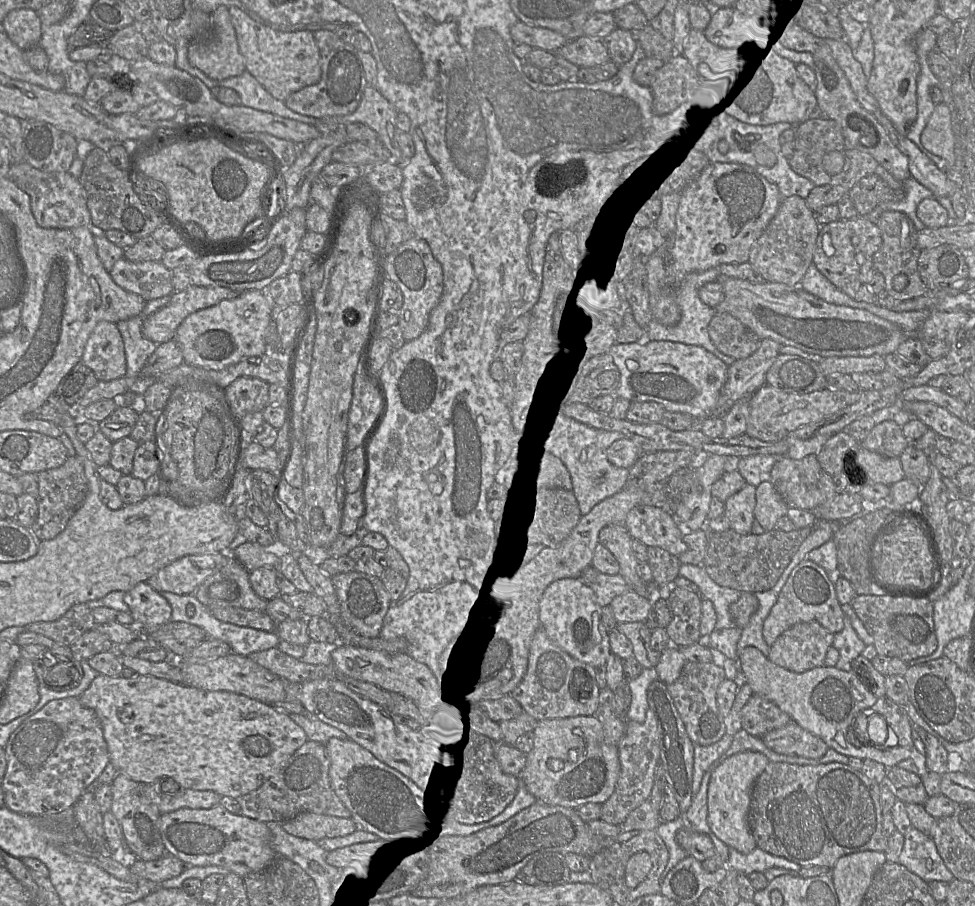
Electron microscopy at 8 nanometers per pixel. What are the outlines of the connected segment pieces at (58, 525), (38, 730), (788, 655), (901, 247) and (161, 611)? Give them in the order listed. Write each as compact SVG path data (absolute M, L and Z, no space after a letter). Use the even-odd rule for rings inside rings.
M78 455L69 456L60 467L38 472L37 476L38 516L30 530L40 541L51 540L65 530L71 517L84 503L89 490L89 482L84 472L84 464Z
M77 697L51 700L45 704L12 732L4 750L7 759L6 772L1 781L4 804L11 811L25 816L55 816L71 810L110 762L97 714L83 706Z
M818 622L798 623L784 631L770 647L767 658L795 673L824 666L834 634Z
M898 211L884 212L878 222L882 234L882 246L874 255L874 268L885 279L885 291L896 301L909 300L928 293L928 287L923 283L918 272L918 258L921 249L917 245L917 233L912 221L907 215Z
M147 582L136 584L130 591L125 592L124 602L129 606L135 627L140 633L151 633L171 622L172 608L169 602Z

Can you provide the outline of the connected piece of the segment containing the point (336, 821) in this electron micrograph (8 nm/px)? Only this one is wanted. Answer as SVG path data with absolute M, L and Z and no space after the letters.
M303 812L282 823L283 829L294 836L318 841L323 838L345 836L358 830L352 818L340 818Z

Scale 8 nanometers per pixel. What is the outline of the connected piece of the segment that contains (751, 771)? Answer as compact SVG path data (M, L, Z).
M744 751L713 764L707 790L707 822L722 842L742 854L749 854L756 848L748 824L748 812L754 783L769 762L760 752Z

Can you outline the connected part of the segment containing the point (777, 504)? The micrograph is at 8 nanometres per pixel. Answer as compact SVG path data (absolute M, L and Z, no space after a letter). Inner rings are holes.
M770 481L756 487L755 520L767 531L775 529L778 519L787 516L788 505Z

